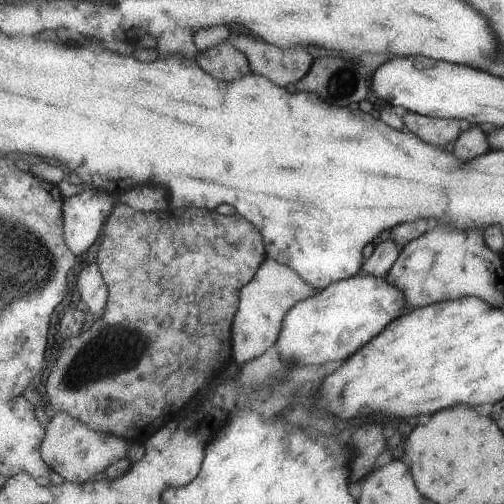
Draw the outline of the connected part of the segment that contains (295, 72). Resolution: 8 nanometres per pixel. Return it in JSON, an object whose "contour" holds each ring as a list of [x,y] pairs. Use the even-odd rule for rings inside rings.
{"contour":[[[253,34],[250,36],[238,36],[234,47],[242,50],[243,54],[247,56],[250,60],[252,71],[257,74],[257,76],[265,76],[265,78],[269,78],[269,80],[272,80],[275,84],[282,87],[291,83],[295,85],[311,70],[314,60],[316,59],[313,58],[311,52],[307,52],[304,47],[282,49]]]}

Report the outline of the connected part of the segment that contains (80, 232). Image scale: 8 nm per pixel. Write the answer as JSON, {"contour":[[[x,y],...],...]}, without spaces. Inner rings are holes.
{"contour":[[[97,188],[66,198],[63,204],[66,242],[76,256],[99,240],[103,224],[118,202],[116,191],[109,193]]]}

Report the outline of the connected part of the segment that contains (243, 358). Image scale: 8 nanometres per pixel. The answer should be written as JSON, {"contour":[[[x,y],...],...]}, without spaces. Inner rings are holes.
{"contour":[[[267,258],[255,278],[242,290],[240,307],[232,328],[234,360],[237,364],[245,364],[275,345],[283,330],[284,318],[288,310],[298,302],[307,300],[317,293],[317,288],[305,282],[293,268],[275,259]]]}

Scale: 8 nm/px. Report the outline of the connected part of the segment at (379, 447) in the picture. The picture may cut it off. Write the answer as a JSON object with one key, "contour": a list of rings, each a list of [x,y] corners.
{"contour":[[[363,423],[351,436],[351,446],[359,450],[359,456],[351,464],[350,482],[359,482],[375,468],[377,458],[387,450],[387,438],[381,424]]]}

